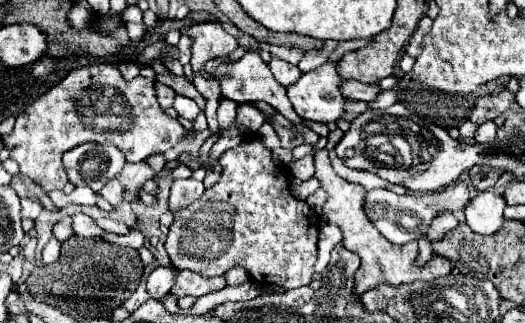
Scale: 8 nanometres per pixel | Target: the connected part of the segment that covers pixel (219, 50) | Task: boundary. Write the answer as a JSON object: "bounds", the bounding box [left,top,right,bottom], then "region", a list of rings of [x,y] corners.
{"bounds":[186,22,238,74],"region":[[[220,22],[192,24],[186,34],[192,40],[192,60],[190,66],[196,74],[202,74],[202,66],[212,58],[224,58],[232,54],[238,46],[236,38],[230,36]]]}

